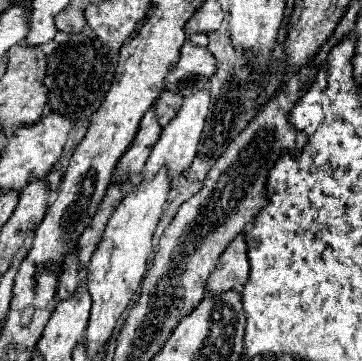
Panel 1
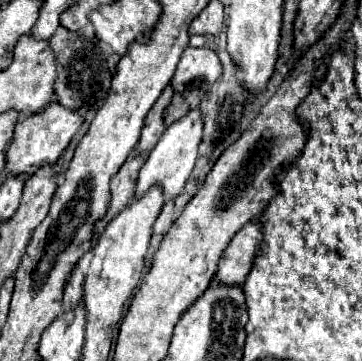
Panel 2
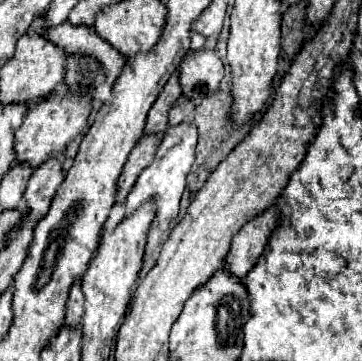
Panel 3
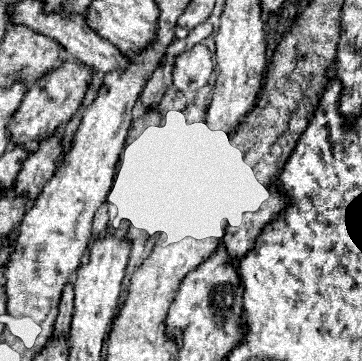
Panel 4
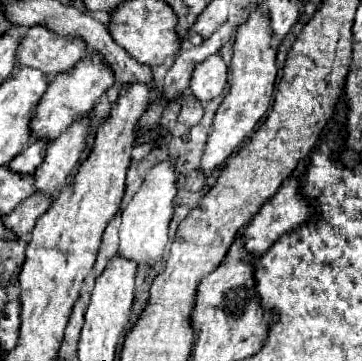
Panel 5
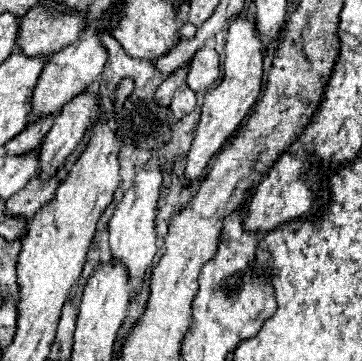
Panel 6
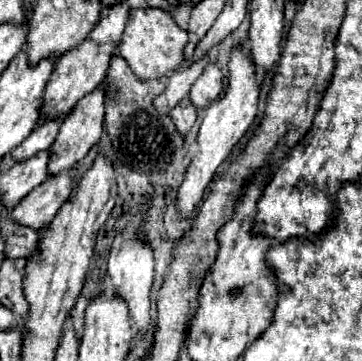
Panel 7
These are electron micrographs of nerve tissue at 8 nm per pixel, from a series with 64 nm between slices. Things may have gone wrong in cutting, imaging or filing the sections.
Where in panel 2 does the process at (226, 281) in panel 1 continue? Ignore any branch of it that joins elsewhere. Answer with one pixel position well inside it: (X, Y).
(238, 258)

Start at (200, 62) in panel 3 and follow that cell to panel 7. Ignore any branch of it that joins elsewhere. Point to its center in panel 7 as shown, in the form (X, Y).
(207, 90)

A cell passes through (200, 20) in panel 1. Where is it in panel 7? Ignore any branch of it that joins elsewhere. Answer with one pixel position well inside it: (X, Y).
(203, 17)

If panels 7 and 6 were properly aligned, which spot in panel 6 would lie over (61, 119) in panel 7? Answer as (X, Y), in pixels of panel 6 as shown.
(62, 104)

